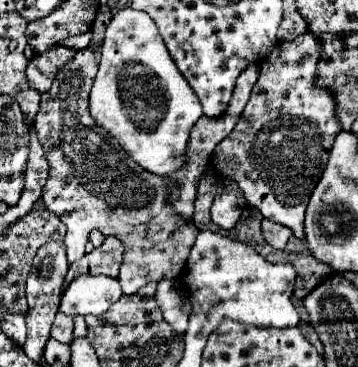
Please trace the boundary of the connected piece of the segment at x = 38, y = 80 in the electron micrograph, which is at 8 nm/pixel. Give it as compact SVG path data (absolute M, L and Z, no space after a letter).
M62 45L58 47L52 47L48 49L48 53L42 53L42 55L34 55L26 67L26 77L28 77L28 83L32 89L40 91L40 93L46 93L50 91L50 85L52 85L52 79L56 77L58 69L68 61L72 59L74 51L72 49L66 49Z

